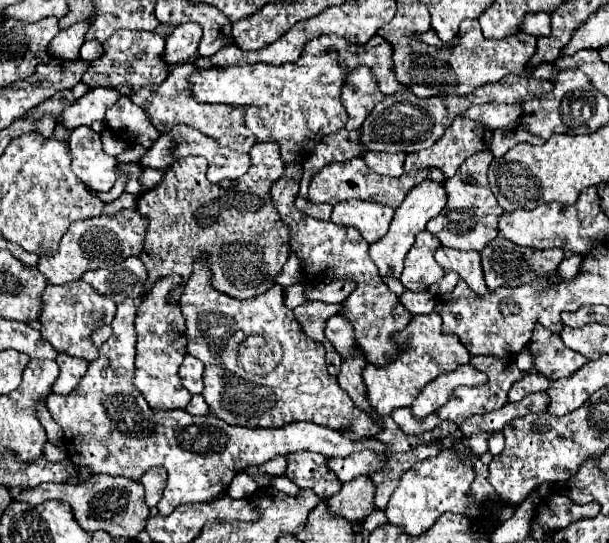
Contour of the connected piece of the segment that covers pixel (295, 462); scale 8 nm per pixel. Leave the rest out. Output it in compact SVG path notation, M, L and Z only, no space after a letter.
M288 454L286 456L286 478L290 478L298 488L310 488L322 498L332 498L340 490L336 476L324 466L326 458L322 454Z

